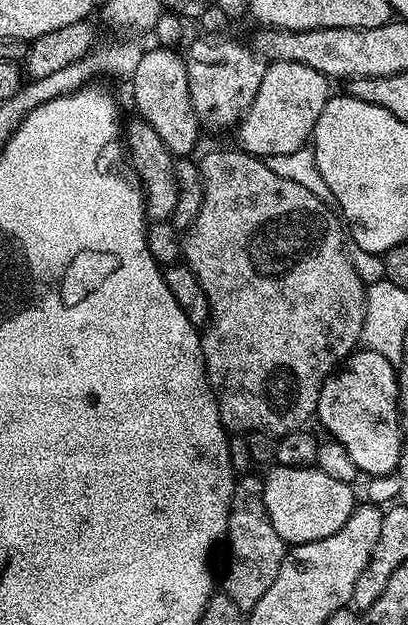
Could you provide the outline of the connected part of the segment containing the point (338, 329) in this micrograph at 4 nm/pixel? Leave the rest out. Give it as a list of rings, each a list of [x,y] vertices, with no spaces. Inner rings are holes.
[[[238,148],[235,149],[215,149],[212,153],[198,158],[203,180],[203,202],[201,211],[197,211],[197,219],[182,234],[182,260],[191,268],[193,275],[197,275],[205,295],[209,295],[211,320],[207,322],[201,333],[203,358],[207,368],[207,382],[215,393],[223,426],[232,434],[246,435],[257,432],[282,435],[290,433],[292,429],[306,426],[308,424],[306,421],[316,416],[321,387],[360,344],[359,336],[365,317],[367,290],[361,275],[357,275],[355,265],[351,262],[348,246],[343,246],[345,229],[336,210],[328,202],[317,199],[313,191],[305,191],[301,183],[293,183],[293,179],[285,179],[277,175],[277,171],[269,171],[266,160],[252,157],[251,154],[242,152]]]

